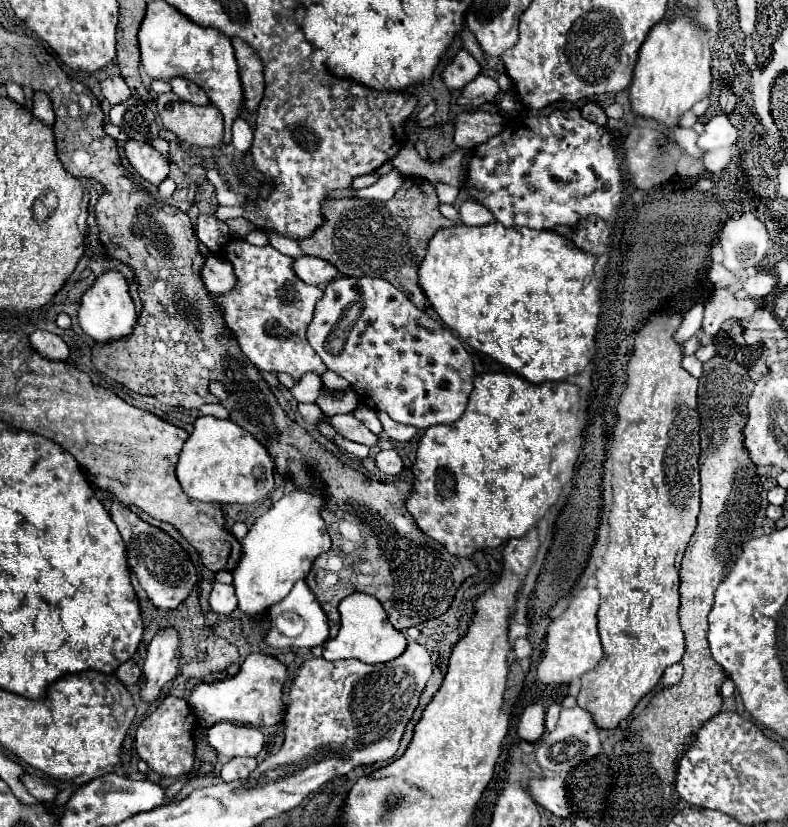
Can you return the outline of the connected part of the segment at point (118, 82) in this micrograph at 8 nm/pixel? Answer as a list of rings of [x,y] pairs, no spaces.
[[[114,75],[114,77],[108,77],[106,81],[102,81],[102,95],[110,101],[110,105],[124,103],[132,97],[130,87],[126,85],[126,81],[120,75]]]

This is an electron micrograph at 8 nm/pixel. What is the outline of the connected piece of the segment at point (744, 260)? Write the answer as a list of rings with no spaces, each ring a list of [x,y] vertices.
[[[736,211],[724,221],[718,243],[724,249],[724,267],[744,271],[750,269],[750,263],[760,265],[770,247],[770,235],[754,211]]]

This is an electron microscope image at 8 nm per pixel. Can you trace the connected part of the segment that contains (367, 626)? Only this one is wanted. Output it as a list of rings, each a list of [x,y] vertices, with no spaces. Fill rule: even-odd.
[[[352,593],[340,601],[340,631],[336,639],[328,639],[322,645],[322,657],[328,661],[336,659],[358,659],[362,663],[388,663],[400,657],[408,645],[404,633],[396,631],[388,621],[380,601],[366,593]]]

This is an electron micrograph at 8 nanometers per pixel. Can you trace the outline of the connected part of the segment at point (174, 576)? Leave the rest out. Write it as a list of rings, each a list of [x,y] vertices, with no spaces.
[[[116,501],[112,503],[110,515],[126,543],[128,565],[136,573],[148,599],[160,609],[176,609],[178,603],[182,603],[188,597],[188,593],[196,587],[196,569],[190,563],[188,553],[170,535],[166,535],[158,527],[148,525],[136,513],[132,513],[128,507]]]

